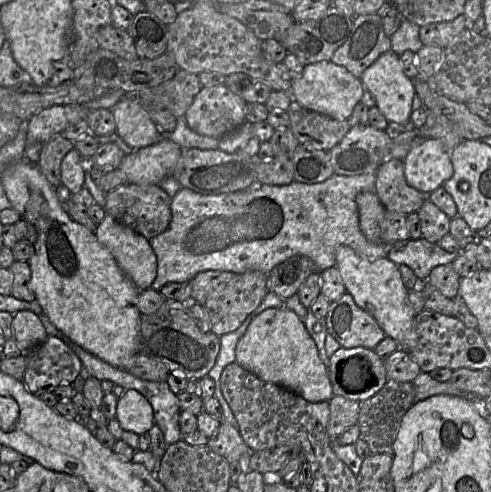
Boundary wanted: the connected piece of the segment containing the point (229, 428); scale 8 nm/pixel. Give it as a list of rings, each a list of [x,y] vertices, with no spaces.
[[[220,419],[221,424],[214,436],[209,438],[207,447],[222,456],[230,464],[238,462],[250,450],[243,441],[238,429],[230,423]]]

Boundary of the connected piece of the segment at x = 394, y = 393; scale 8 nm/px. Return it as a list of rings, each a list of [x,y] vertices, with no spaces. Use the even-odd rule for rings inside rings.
[[[388,380],[372,397],[359,402],[359,439],[364,440],[372,454],[393,455],[393,443],[396,439],[401,420],[414,404],[414,385],[411,382]]]

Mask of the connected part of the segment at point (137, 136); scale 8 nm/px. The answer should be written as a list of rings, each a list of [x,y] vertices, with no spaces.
[[[124,97],[111,112],[115,119],[116,134],[134,150],[164,138],[147,109],[135,97]]]

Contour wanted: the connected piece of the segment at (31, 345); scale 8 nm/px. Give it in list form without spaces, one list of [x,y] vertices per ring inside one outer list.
[[[24,310],[12,314],[12,339],[22,353],[30,352],[49,337],[42,321],[33,312]]]

